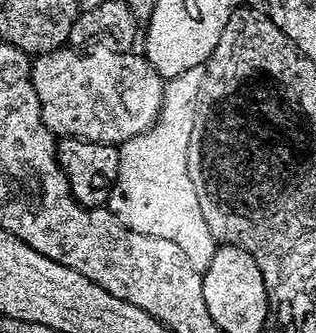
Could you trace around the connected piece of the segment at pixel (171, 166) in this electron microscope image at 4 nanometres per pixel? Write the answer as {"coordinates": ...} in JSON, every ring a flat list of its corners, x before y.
{"coordinates":[[197,64,178,77,170,78,165,84,160,115,153,127,118,146,119,175,107,202,109,211,116,215,121,225,140,234,154,235,155,238,178,244,186,252,191,265,202,273,210,267,217,242,203,218,186,161,196,99,204,72,204,64]]}

